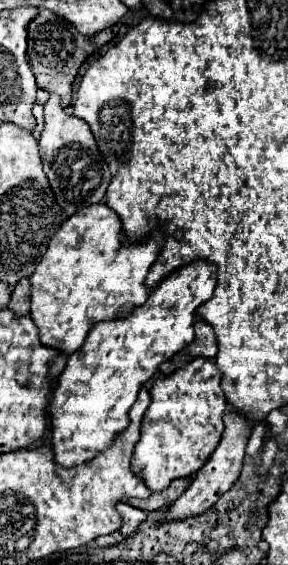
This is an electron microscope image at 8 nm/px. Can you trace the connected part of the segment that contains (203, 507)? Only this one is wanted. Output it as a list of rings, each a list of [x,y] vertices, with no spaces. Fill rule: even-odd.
[[[233,412],[225,414],[225,416],[223,416],[223,422],[225,422],[223,438],[221,438],[219,446],[215,448],[215,452],[211,454],[209,462],[195,474],[191,486],[185,490],[185,494],[183,494],[179,500],[175,500],[175,502],[167,508],[165,516],[161,516],[159,522],[173,522],[173,520],[191,518],[191,516],[195,516],[195,514],[205,514],[205,512],[219,500],[219,496],[225,494],[225,492],[233,486],[233,482],[239,478],[241,466],[243,466],[243,458],[245,458],[245,446],[247,446],[247,440],[249,440],[247,436],[249,436],[249,432],[251,432],[251,430],[249,430],[251,426],[247,424],[247,420],[245,420],[243,416],[233,414]]]

